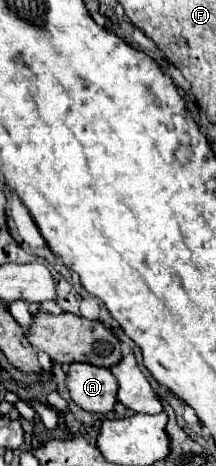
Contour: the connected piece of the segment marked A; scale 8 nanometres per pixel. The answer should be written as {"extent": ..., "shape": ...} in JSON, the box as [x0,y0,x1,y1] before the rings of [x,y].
{"extent":[66,363,116,413],"shape":[[[72,363],[66,375],[72,401],[90,413],[110,413],[116,405],[116,377],[110,369],[86,363]]]}

